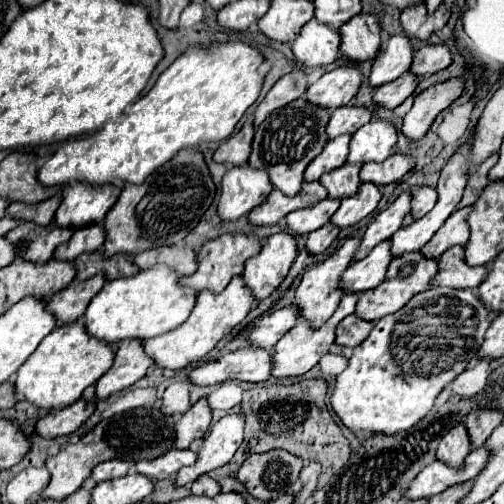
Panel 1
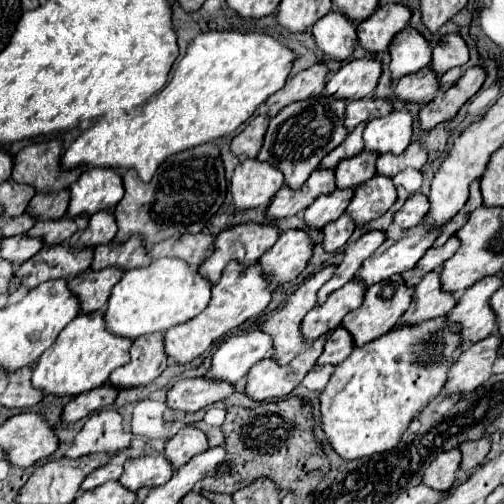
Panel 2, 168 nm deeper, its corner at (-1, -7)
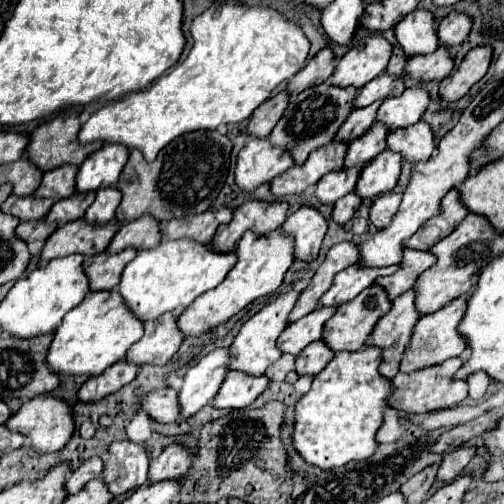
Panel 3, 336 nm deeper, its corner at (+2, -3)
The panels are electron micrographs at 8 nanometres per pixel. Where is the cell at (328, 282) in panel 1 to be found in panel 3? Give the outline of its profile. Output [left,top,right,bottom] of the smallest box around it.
[230,290,302,376]

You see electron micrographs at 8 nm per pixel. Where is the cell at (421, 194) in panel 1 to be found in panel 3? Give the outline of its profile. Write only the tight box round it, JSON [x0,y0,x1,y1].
[370,192,402,230]

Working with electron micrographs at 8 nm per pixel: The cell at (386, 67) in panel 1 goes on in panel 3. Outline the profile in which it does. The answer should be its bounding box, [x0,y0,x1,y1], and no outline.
[396,10,438,56]

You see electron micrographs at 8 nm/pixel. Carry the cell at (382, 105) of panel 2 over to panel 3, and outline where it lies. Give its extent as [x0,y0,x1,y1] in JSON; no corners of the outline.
[354,74,404,108]

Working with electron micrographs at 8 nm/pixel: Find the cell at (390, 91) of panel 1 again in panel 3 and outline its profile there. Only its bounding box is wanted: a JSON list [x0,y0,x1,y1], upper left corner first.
[404,46,454,82]

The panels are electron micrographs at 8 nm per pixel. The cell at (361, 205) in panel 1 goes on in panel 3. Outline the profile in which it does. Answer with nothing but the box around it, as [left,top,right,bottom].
[354,150,402,200]

